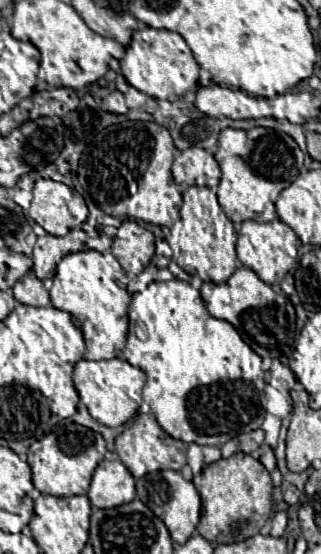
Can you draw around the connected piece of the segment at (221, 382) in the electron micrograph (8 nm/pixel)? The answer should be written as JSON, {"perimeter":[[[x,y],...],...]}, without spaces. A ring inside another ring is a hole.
{"perimeter":[[[171,279],[153,285],[155,285],[153,293],[147,299],[149,305],[145,305],[145,301],[141,301],[139,307],[135,307],[133,301],[129,305],[129,319],[133,319],[131,323],[143,323],[147,339],[141,341],[131,327],[127,347],[123,351],[125,359],[147,375],[139,412],[151,410],[150,413],[157,417],[159,425],[171,437],[183,443],[197,443],[197,445],[221,447],[223,443],[241,433],[259,429],[267,413],[263,409],[265,373],[261,369],[261,357],[249,349],[249,345],[239,337],[239,333],[231,327],[231,323],[215,319],[207,313],[199,291],[193,289],[187,281]]]}

